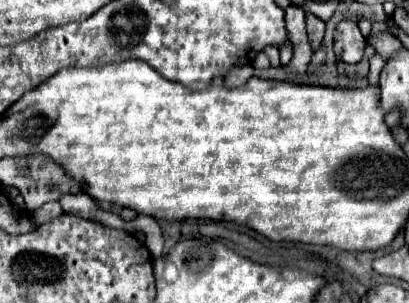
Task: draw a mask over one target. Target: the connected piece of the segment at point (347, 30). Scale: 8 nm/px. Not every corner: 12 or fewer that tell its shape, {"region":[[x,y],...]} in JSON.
{"region":[[344,20],[334,34],[334,54],[346,64],[360,62],[364,36]]}

